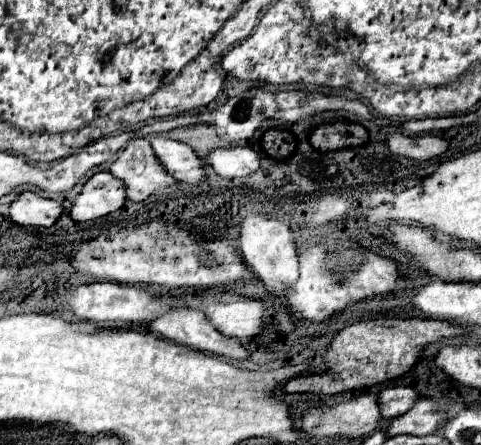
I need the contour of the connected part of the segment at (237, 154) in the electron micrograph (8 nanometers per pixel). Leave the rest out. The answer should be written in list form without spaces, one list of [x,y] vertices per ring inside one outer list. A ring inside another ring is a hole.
[[[232,146],[212,150],[206,162],[214,168],[218,176],[242,178],[256,172],[262,166],[262,158],[264,154],[252,146]]]

